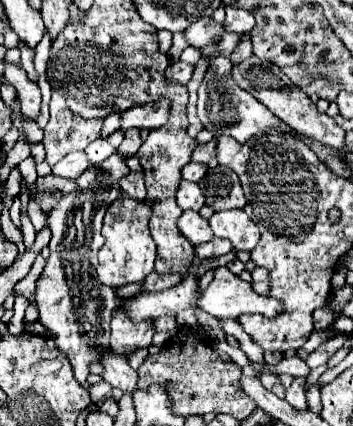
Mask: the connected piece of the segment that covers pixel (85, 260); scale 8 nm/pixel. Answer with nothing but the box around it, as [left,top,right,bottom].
[35,152,129,384]

